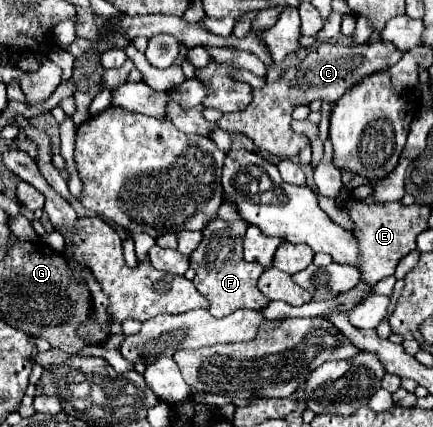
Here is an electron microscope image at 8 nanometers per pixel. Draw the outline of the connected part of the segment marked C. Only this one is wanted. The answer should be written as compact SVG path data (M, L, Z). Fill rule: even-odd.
M321 43L319 47L311 49L303 61L301 67L289 67L283 71L283 75L277 81L265 81L261 89L253 89L253 101L237 113L225 113L217 123L209 123L203 117L205 107L197 105L193 109L183 109L177 101L169 99L167 103L167 117L173 121L173 125L183 133L203 135L209 137L215 127L227 131L227 133L239 133L249 137L263 155L271 155L277 159L295 159L297 153L307 147L311 141L307 135L295 133L291 129L291 113L299 105L309 105L313 99L321 101L337 101L341 95L345 95L351 87L359 85L365 77L373 73L381 73L395 65L401 59L401 51L395 47L389 47L389 43L365 43L355 47L339 47L333 43Z

